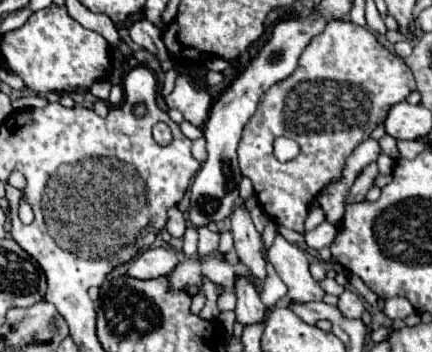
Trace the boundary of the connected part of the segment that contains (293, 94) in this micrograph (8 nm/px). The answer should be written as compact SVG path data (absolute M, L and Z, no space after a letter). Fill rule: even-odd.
M346 20L330 22L302 52L294 74L260 98L256 114L244 128L238 146L240 172L252 180L264 212L278 226L304 234L310 200L340 176L350 152L368 140L370 132L386 120L388 110L406 100L414 88L410 68L386 50L372 30ZM278 136L298 142L298 158L282 164L272 156L272 142Z

